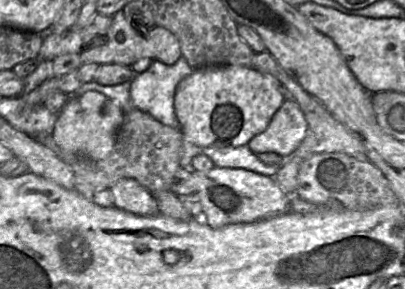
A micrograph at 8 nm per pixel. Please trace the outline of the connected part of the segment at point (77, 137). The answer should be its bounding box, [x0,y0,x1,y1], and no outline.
[53,91,124,160]

